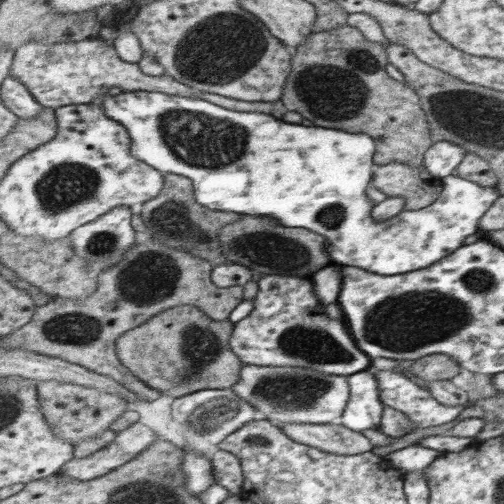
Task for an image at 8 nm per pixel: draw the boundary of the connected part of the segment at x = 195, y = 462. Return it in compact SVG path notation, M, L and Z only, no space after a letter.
M184 449L184 456L183 472L187 476L187 489L199 498L203 492L207 492L209 488L217 484L211 456L189 451L189 449Z

